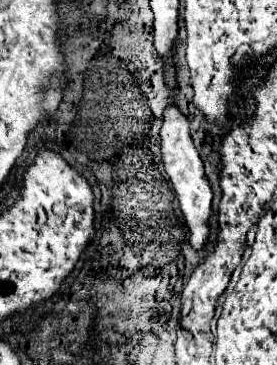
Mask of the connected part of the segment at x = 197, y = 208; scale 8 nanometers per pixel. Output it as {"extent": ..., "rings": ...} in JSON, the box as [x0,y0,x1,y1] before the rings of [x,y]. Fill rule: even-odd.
{"extent":[161,103,213,249],"rings":[[[169,103],[169,107],[165,109],[163,131],[161,131],[161,153],[163,153],[163,167],[169,175],[173,191],[179,199],[179,207],[185,215],[185,223],[191,229],[191,237],[189,237],[191,247],[201,249],[207,241],[207,235],[209,235],[207,219],[211,215],[213,193],[211,193],[209,181],[207,181],[205,171],[203,171],[203,161],[201,161],[201,157],[193,145],[191,133],[189,133],[189,119],[175,103]]]}

